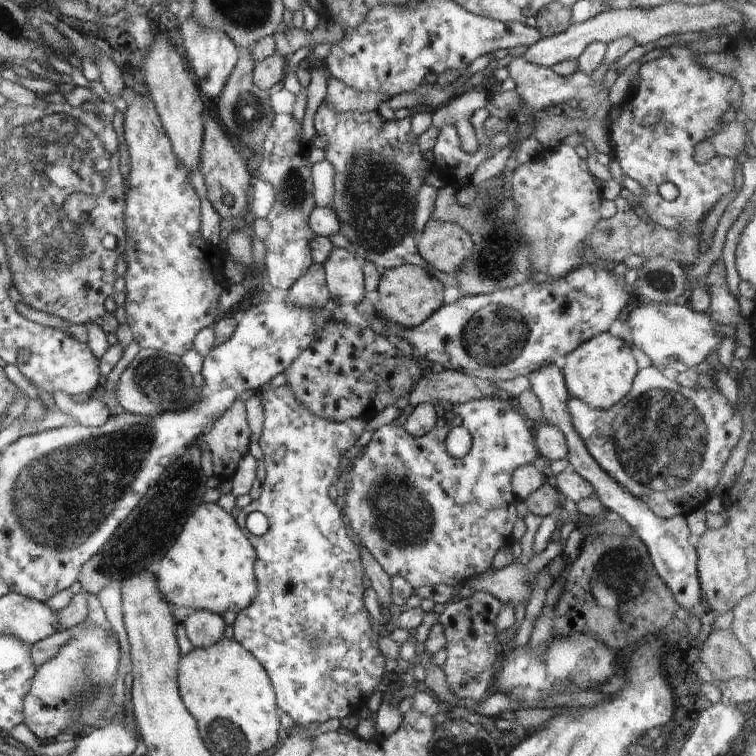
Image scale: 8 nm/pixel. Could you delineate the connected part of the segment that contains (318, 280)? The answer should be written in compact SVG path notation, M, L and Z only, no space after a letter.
M312 263L304 276L301 276L290 288L286 301L299 307L332 306L325 279L324 265Z

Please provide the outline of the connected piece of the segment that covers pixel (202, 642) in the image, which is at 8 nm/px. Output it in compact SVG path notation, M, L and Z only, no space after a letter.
M196 609L190 610L188 617L181 624L193 648L212 646L224 636L224 630L226 630L222 615Z

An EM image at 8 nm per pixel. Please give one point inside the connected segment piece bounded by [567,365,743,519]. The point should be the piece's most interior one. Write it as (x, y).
(666, 444)

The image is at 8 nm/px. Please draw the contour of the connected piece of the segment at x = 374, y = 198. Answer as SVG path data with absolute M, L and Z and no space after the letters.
M322 103L314 114L316 134L325 142L325 159L334 167L333 201L339 233L350 242L350 248L375 267L393 269L409 264L430 271L445 288L458 287L455 275L430 267L417 249L415 210L418 191L424 185L441 189L445 178L429 166L412 133L411 115L387 121L376 111L341 113Z

